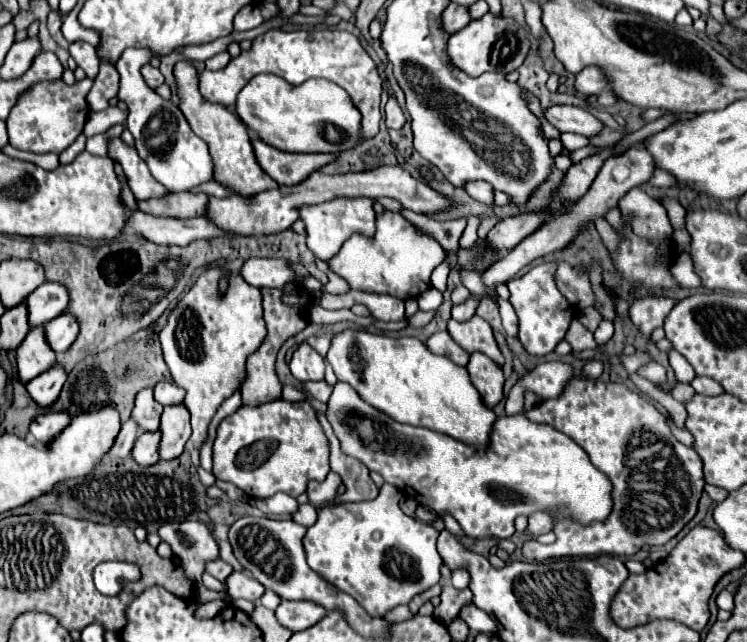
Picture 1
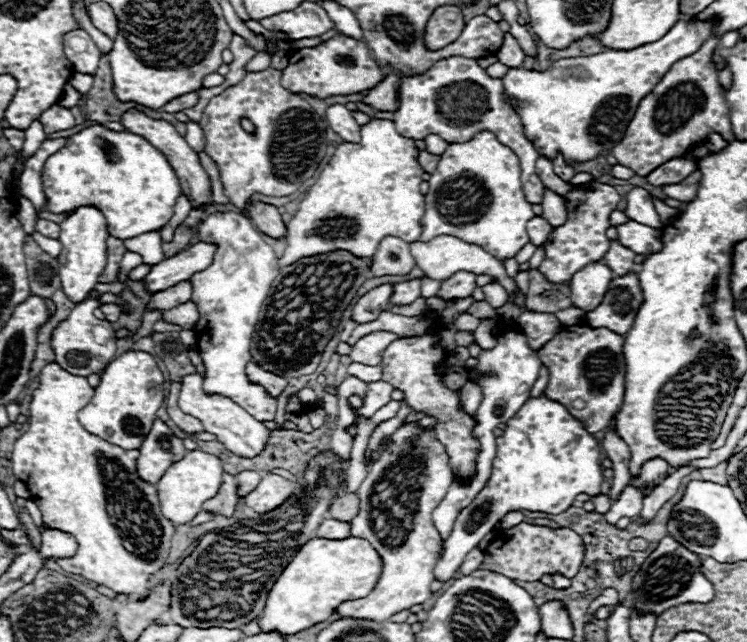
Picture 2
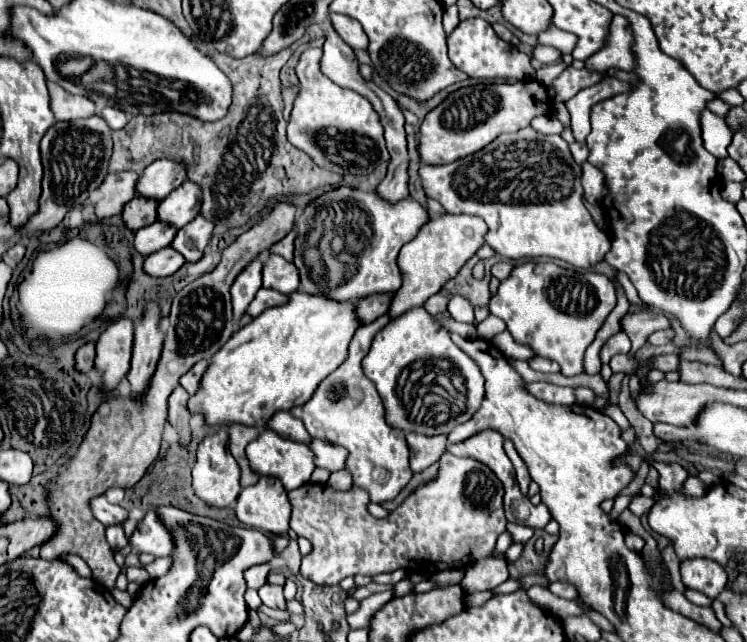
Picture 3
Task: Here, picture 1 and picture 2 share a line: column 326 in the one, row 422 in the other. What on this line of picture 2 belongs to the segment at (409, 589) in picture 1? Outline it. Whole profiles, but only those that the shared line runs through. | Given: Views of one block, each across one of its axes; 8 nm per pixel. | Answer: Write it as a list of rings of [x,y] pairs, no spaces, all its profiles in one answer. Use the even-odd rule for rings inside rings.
[[[544,394],[530,398],[520,412],[506,422],[504,434],[496,438],[496,460],[492,466],[490,480],[484,490],[466,506],[454,526],[452,534],[446,538],[442,556],[434,566],[436,580],[454,578],[456,570],[464,562],[464,556],[480,544],[480,540],[502,520],[508,512],[530,510],[560,514],[568,510],[578,494],[596,496],[600,494],[602,458],[596,438],[576,420],[568,408]]]

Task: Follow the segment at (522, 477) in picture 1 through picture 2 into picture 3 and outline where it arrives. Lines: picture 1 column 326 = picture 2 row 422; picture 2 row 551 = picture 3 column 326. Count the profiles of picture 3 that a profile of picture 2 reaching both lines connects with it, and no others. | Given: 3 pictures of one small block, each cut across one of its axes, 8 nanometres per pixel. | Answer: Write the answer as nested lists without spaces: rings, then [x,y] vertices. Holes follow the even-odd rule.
[[[380,316],[372,324],[360,326],[356,330],[356,336],[352,336],[348,346],[348,360],[340,364],[326,380],[320,382],[314,396],[298,406],[292,408],[292,414],[300,418],[310,432],[312,438],[320,438],[330,444],[344,446],[348,450],[346,468],[350,470],[354,484],[358,488],[364,488],[370,496],[370,502],[384,504],[394,500],[400,490],[410,482],[412,470],[408,466],[408,444],[406,444],[406,432],[400,432],[400,428],[392,428],[386,422],[386,410],[384,404],[372,384],[370,378],[362,372],[362,358],[368,354],[370,344],[378,330],[382,330],[388,324],[388,316]]]

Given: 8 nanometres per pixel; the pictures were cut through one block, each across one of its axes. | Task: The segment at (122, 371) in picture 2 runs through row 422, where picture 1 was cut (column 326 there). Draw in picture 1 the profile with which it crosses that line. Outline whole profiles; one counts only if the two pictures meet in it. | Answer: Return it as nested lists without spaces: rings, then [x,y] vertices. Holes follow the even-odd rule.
[[[274,74],[254,76],[252,80],[248,80],[248,84],[238,94],[236,114],[250,130],[254,130],[260,136],[260,140],[284,152],[336,154],[336,152],[352,150],[360,144],[360,136],[358,136],[360,134],[360,112],[356,110],[352,100],[348,100],[348,94],[328,80],[306,80],[300,86],[292,86],[284,78],[274,76]]]

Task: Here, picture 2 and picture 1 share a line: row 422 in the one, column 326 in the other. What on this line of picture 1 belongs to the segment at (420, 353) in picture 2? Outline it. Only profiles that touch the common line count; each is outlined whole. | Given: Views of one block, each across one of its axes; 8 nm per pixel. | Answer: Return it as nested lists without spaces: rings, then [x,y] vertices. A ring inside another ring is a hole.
[[[274,400],[256,408],[240,406],[232,416],[224,418],[218,426],[218,436],[214,440],[214,456],[212,456],[212,474],[218,480],[226,480],[236,484],[250,498],[270,498],[276,492],[284,492],[292,498],[306,492],[310,480],[324,480],[330,472],[328,456],[330,442],[316,418],[316,410],[308,402],[288,402]]]

